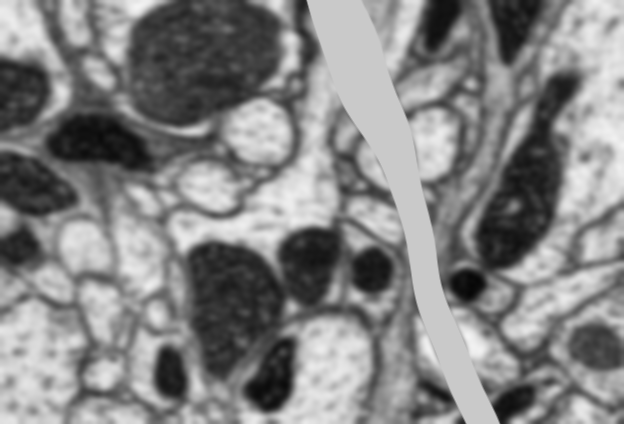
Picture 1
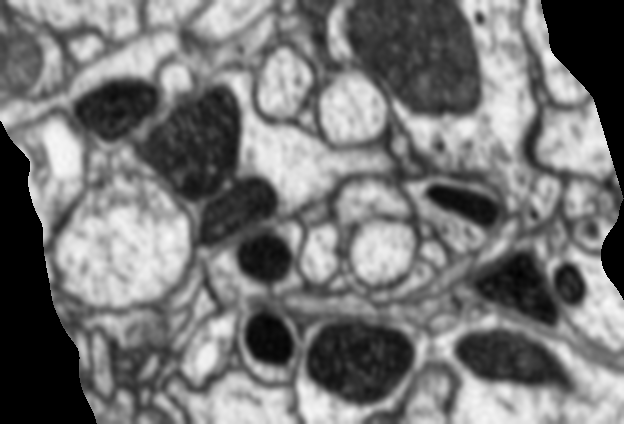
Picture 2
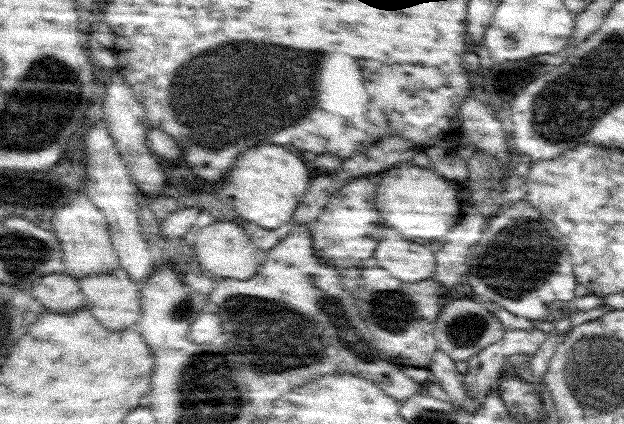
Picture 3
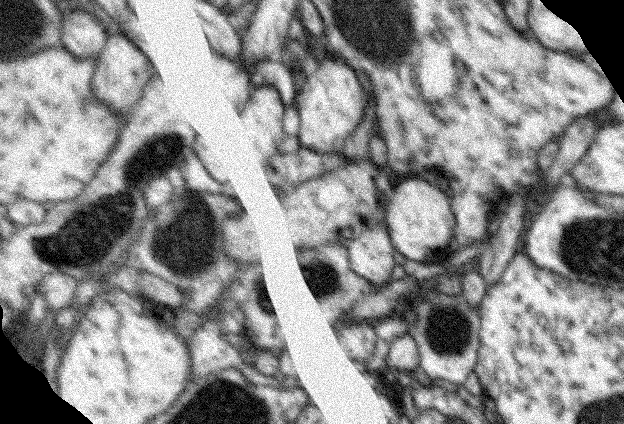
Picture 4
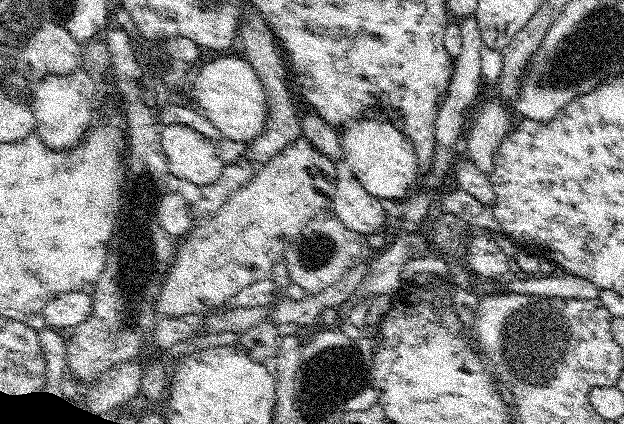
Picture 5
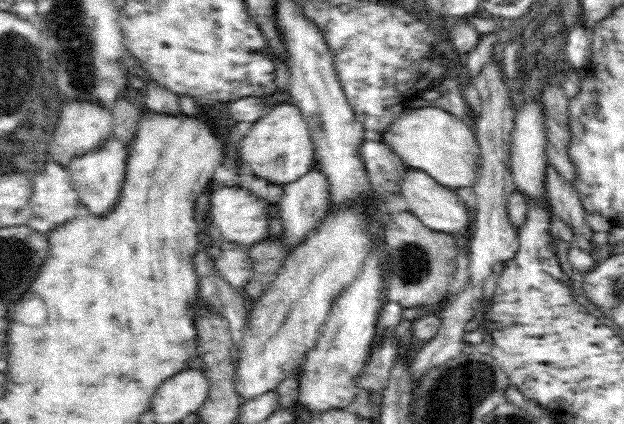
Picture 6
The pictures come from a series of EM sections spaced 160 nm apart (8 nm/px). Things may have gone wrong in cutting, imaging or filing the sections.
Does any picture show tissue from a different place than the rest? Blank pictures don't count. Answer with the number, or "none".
none

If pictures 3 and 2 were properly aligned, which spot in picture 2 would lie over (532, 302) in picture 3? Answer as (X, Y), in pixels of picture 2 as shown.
(320, 398)

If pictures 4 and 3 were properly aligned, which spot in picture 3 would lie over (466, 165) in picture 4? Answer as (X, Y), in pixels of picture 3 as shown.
(423, 135)

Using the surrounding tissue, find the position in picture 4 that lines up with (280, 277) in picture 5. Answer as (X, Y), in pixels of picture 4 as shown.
(237, 302)

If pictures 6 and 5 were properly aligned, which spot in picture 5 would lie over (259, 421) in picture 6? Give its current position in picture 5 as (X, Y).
(150, 362)

